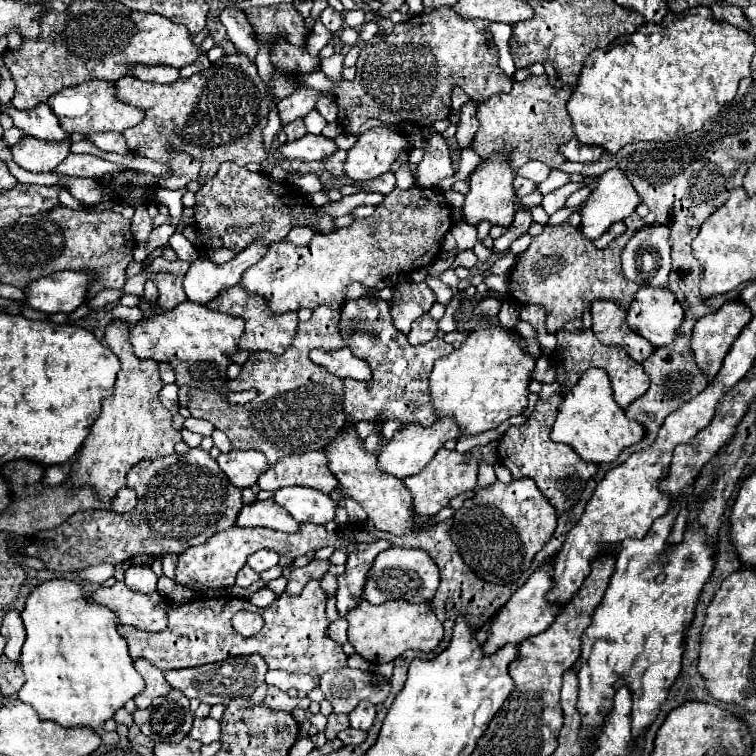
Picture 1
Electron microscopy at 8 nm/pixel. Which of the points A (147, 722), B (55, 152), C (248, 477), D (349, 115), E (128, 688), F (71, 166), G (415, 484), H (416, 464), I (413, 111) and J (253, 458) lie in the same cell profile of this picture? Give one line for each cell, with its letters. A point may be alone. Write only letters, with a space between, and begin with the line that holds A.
A
B
C J
D I
E
F
G
H

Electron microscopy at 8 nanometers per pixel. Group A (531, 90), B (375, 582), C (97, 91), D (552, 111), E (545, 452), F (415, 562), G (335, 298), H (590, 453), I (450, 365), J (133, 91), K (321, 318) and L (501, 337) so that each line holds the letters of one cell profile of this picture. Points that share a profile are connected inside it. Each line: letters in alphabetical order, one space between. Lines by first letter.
A D
B F
C
E
G
H
I L
J
K

